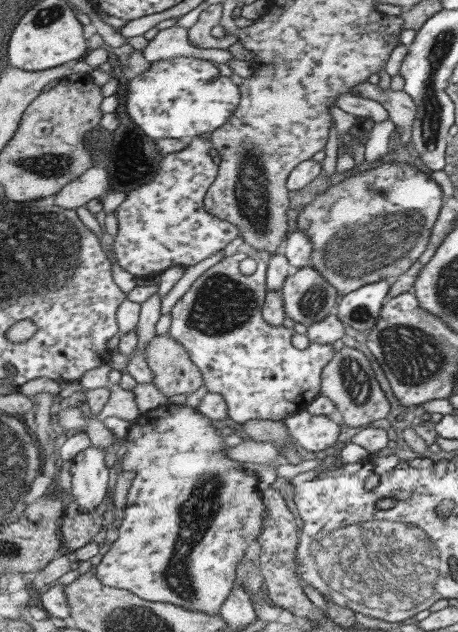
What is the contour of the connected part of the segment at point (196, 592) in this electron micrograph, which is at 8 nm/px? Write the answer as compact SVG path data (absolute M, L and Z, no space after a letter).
M170 404L157 406L152 410L141 413L135 421L128 426L128 433L125 437L125 453L119 466L121 470L133 470L135 476L130 480L125 498L124 514L118 525L118 537L111 542L110 549L102 555L100 562L96 565L96 579L107 587L129 590L133 595L138 596L143 601L148 602L169 602L184 607L188 610L197 610L209 615L218 615L220 607L233 587L235 582L234 568L241 560L246 550L246 546L257 540L263 529L263 512L265 506L262 504L260 492L256 490L257 480L254 475L241 471L237 467L237 462L224 455L226 448L225 440L218 431L210 425L210 420L199 413L196 408L191 408L183 404Z

